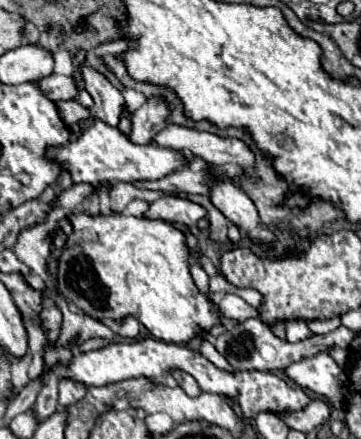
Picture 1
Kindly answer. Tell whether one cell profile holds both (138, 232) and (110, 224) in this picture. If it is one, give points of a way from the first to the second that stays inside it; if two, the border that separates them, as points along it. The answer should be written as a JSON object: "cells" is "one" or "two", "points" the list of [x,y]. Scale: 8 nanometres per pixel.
{"cells":"one","points":[[123,221]]}

